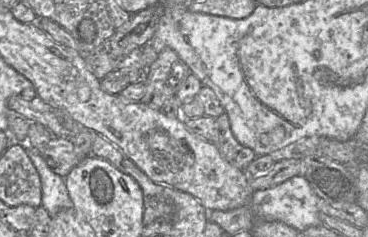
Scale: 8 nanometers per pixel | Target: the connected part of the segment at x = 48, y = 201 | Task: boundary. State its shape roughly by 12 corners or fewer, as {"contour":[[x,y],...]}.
{"contour":[[27,150],[40,176],[41,206],[51,218],[74,208],[65,179],[54,173],[40,153]]}

